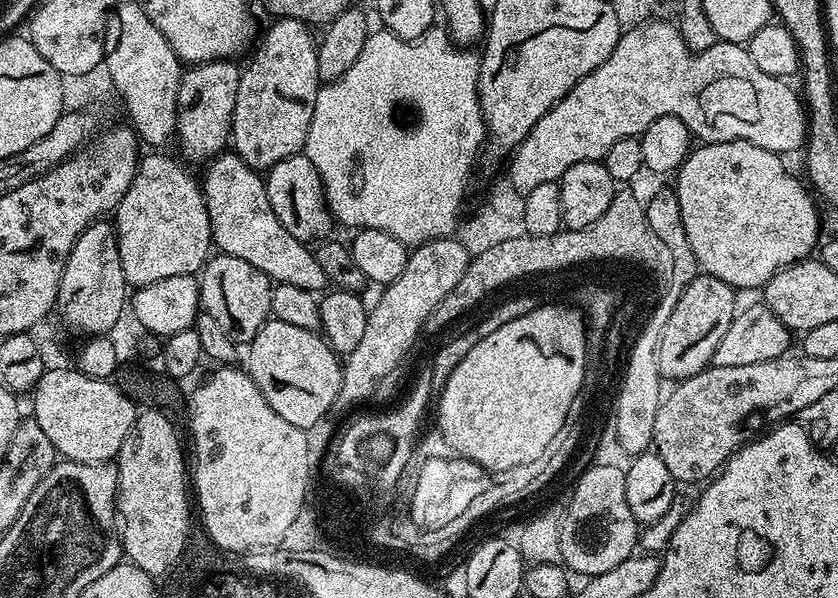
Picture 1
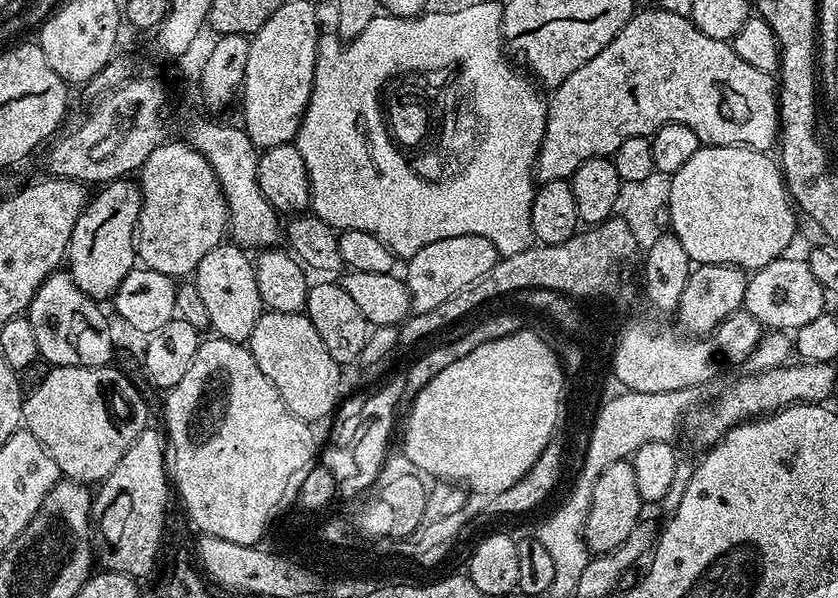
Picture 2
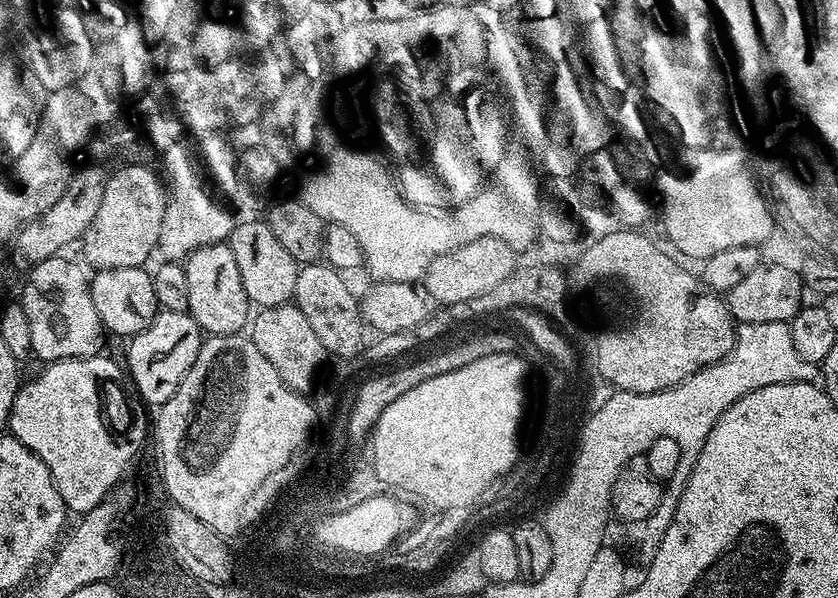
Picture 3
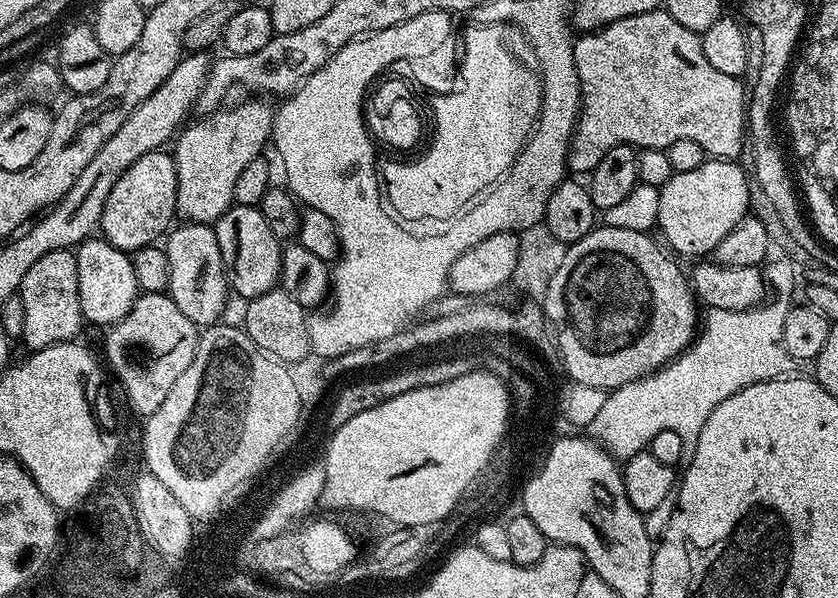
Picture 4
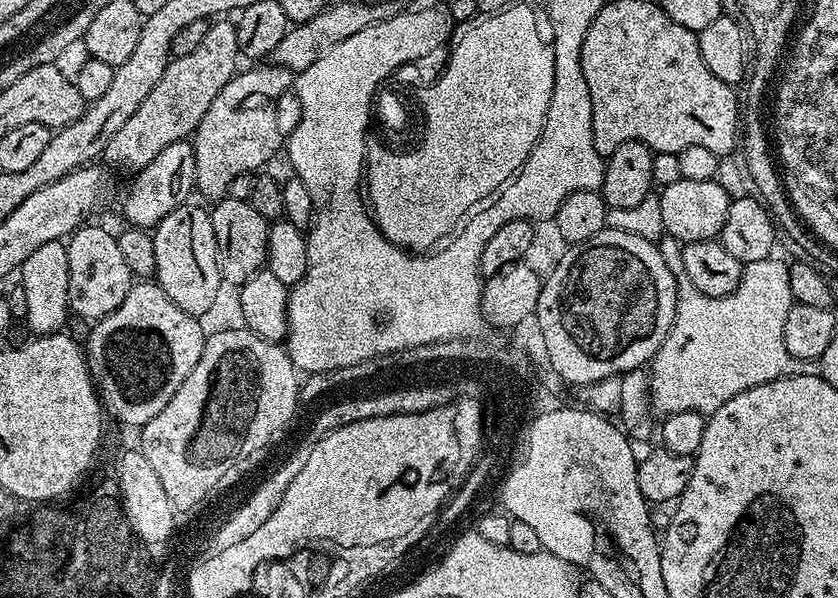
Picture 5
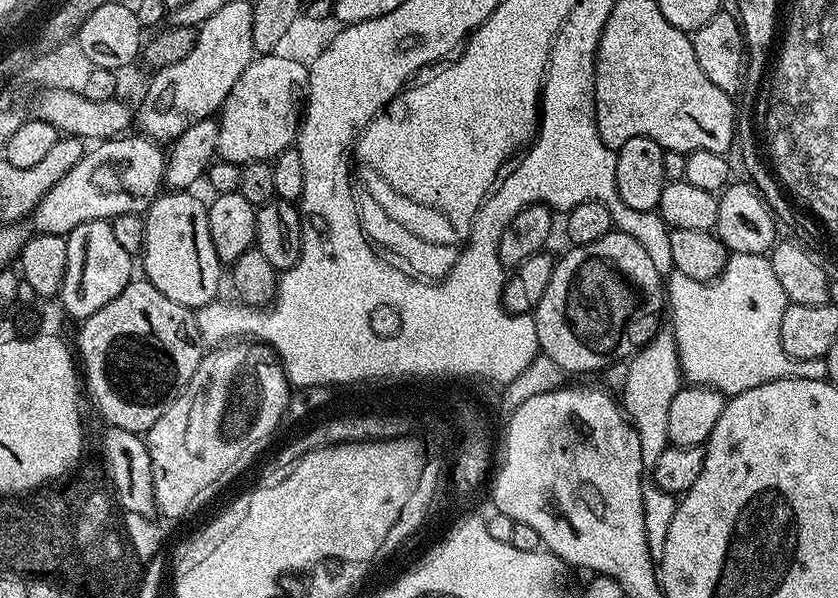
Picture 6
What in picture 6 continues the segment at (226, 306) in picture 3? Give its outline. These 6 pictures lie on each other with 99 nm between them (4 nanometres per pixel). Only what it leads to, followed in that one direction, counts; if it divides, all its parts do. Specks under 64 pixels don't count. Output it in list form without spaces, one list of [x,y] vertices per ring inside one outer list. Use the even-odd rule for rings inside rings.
[[[168,190],[157,195],[143,213],[145,236],[142,258],[143,275],[155,288],[162,290],[170,302],[199,310],[217,299],[222,265],[210,242],[208,209],[205,201],[191,196],[188,190]],[[165,195],[165,196],[164,196]]]

